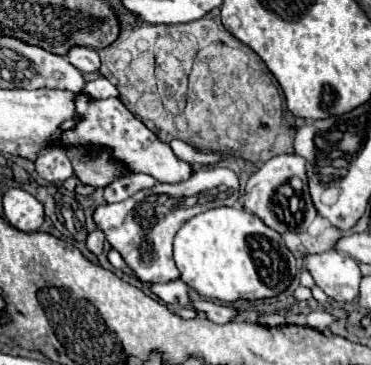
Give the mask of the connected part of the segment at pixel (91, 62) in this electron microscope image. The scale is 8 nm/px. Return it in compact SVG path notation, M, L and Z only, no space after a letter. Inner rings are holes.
M74 45L74 47L68 49L66 59L68 59L76 69L80 69L82 73L98 71L98 67L100 67L100 57L98 57L98 53L96 53L94 49L90 49L90 47Z

